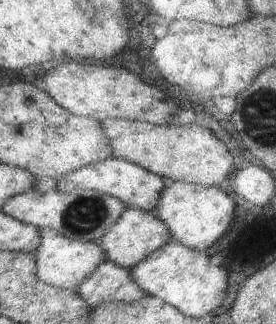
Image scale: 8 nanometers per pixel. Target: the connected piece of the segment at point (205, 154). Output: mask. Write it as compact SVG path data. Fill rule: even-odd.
M104 120L104 132L112 144L112 154L116 158L126 158L146 168L148 172L158 174L160 178L182 180L182 182L198 182L204 186L218 186L230 174L230 152L214 134L202 126L154 126L144 122L130 120Z

